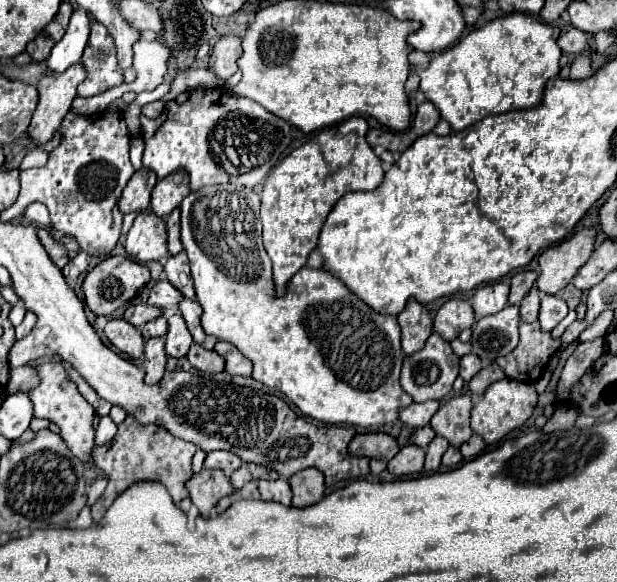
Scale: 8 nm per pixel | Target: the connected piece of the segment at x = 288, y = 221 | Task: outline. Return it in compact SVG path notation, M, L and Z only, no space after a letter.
M354 116L348 118L346 122L326 128L318 132L312 140L302 144L300 148L292 150L264 180L264 190L262 190L262 210L260 210L260 220L264 226L264 248L272 260L274 266L274 284L280 294L284 294L286 284L290 278L306 264L308 254L318 246L318 236L322 230L322 224L326 222L326 216L334 208L334 204L346 194L346 192L356 192L356 190L374 190L380 186L384 178L382 162L366 142L366 132L368 124L364 118Z

